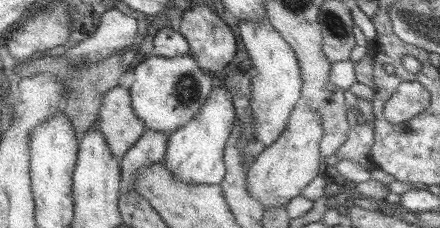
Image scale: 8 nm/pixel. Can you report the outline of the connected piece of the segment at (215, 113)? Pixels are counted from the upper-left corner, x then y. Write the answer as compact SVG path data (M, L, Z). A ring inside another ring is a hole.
M224 85L213 89L200 107L198 115L190 119L184 127L168 134L168 147L162 159L164 167L186 185L219 185L226 175L224 148L234 128L236 115L234 103Z

